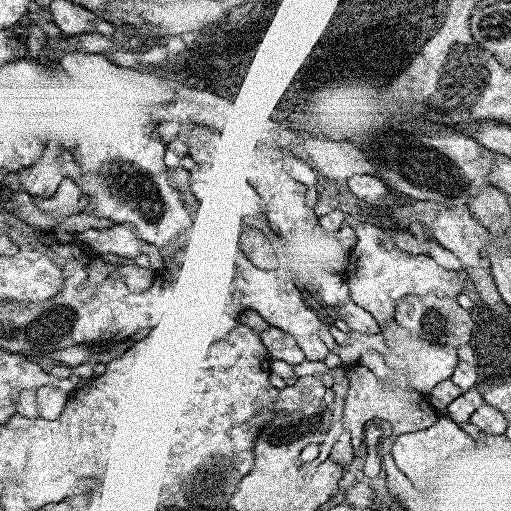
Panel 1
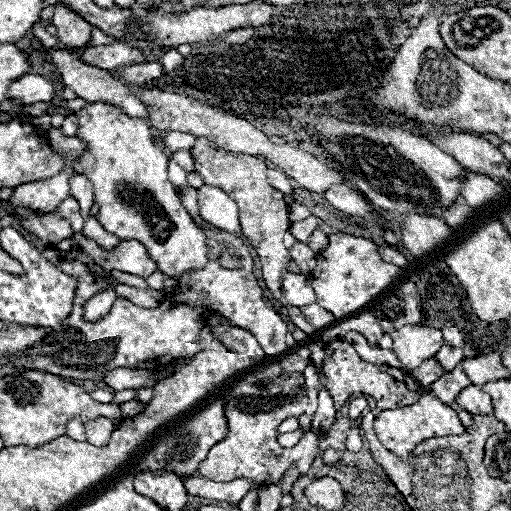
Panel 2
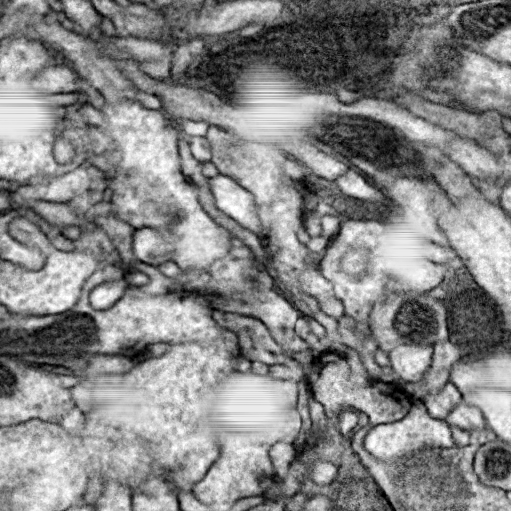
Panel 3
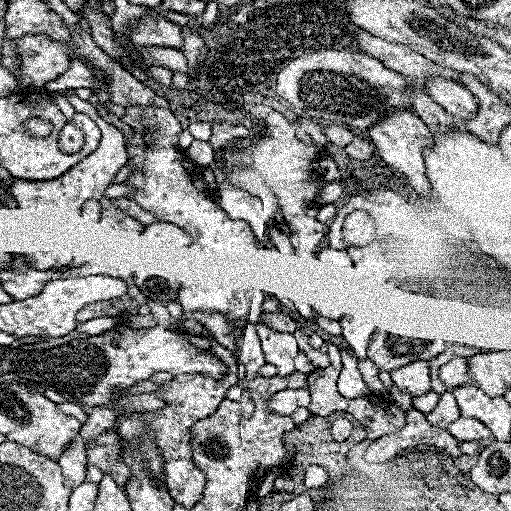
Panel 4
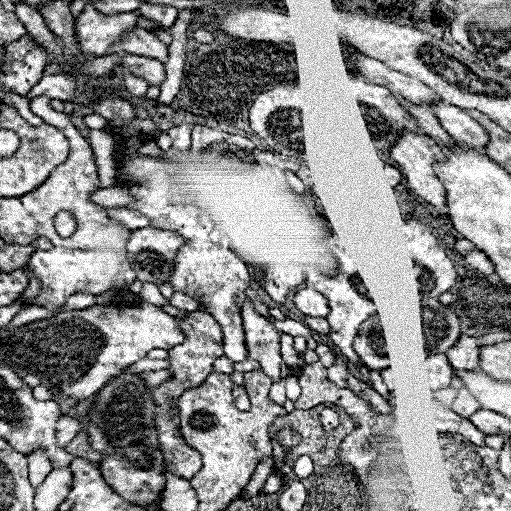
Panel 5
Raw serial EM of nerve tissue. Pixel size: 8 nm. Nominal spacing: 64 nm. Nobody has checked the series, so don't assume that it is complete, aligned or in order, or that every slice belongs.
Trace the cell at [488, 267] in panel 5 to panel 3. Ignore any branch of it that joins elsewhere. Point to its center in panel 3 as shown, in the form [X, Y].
[435, 252]

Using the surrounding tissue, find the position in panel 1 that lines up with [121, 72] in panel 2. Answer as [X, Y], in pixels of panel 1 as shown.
[121, 59]

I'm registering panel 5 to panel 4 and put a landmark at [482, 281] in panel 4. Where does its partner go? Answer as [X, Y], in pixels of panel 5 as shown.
[496, 309]

